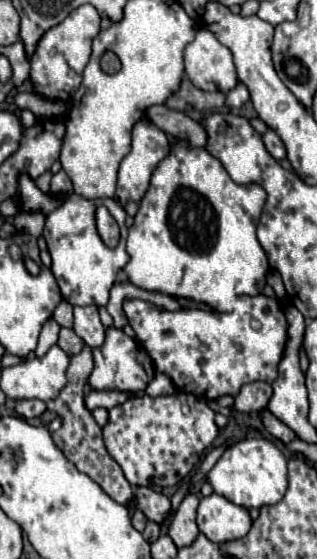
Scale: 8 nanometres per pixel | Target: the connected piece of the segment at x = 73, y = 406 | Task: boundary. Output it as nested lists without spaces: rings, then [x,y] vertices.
[[[84,346],[82,352],[74,354],[70,358],[70,366],[66,372],[66,386],[60,390],[58,398],[54,400],[54,410],[58,412],[58,416],[62,418],[62,428],[52,432],[52,440],[54,444],[64,452],[64,456],[84,474],[88,474],[114,502],[118,504],[128,504],[132,500],[132,486],[126,480],[122,468],[110,458],[110,454],[104,448],[104,440],[102,440],[102,430],[96,424],[96,420],[92,418],[92,412],[86,410],[84,406],[84,386],[88,382],[88,376],[92,374],[94,368],[94,360],[92,360],[92,350],[90,346]]]

